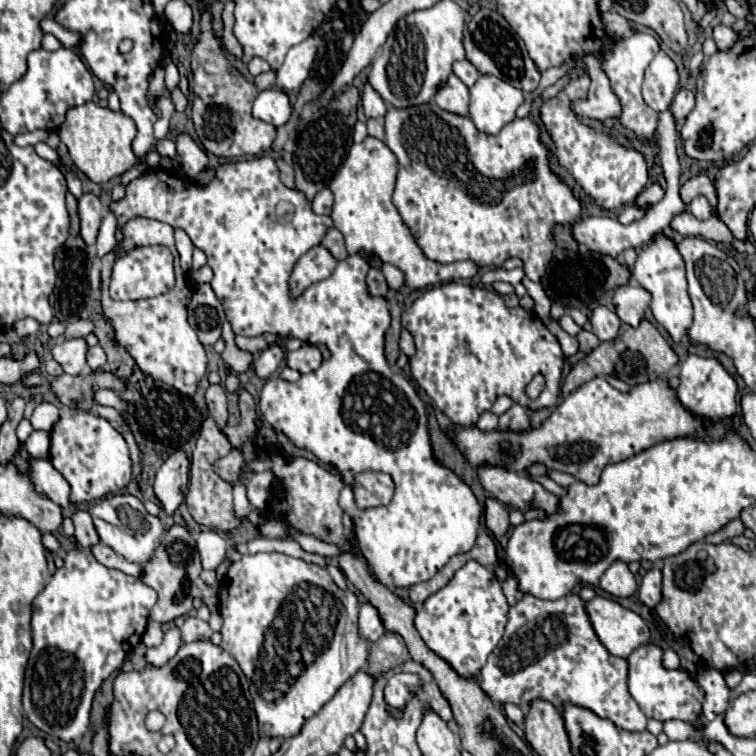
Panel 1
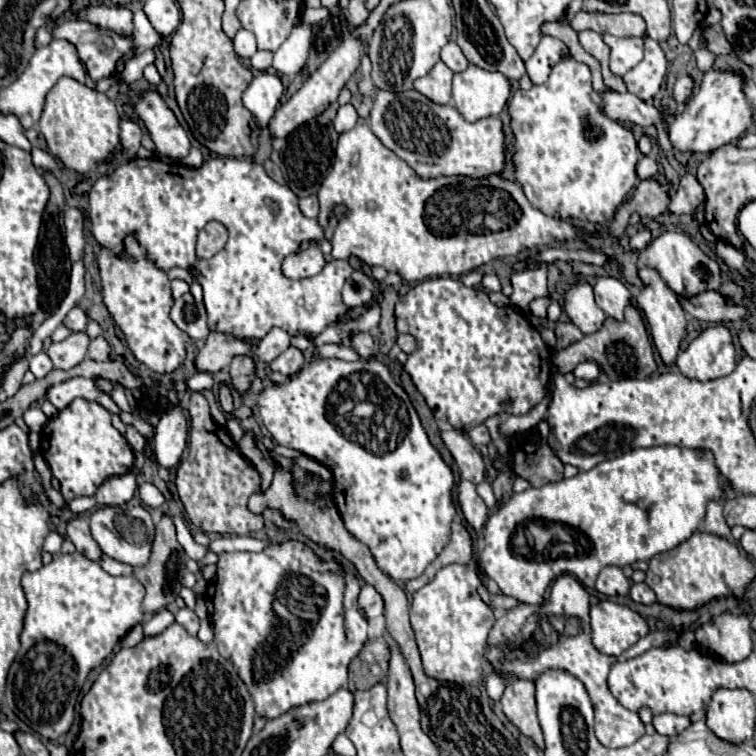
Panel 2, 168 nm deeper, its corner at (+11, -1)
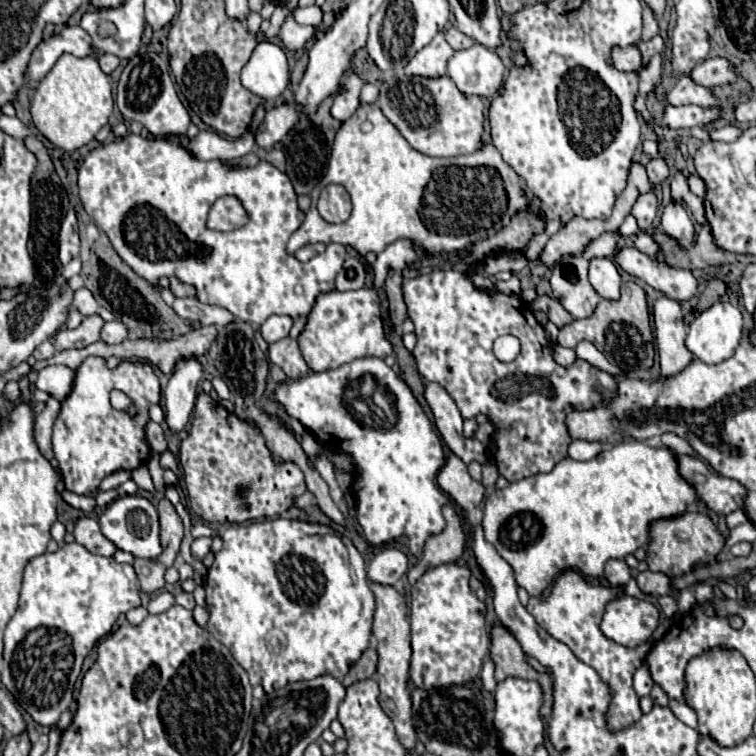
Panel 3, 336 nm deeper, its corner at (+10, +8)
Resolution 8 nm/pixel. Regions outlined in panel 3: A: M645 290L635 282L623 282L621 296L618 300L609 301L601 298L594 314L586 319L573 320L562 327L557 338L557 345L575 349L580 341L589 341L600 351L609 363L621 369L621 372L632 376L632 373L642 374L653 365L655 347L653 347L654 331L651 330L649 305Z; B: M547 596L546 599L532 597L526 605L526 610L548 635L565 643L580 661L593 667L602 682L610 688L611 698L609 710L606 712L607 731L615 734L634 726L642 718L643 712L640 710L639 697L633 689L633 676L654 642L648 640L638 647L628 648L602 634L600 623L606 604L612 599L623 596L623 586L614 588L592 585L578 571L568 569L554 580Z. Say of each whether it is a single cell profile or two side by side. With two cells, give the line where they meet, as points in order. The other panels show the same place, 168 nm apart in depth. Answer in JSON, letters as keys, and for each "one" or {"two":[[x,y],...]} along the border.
{"A":"one","B":"one"}

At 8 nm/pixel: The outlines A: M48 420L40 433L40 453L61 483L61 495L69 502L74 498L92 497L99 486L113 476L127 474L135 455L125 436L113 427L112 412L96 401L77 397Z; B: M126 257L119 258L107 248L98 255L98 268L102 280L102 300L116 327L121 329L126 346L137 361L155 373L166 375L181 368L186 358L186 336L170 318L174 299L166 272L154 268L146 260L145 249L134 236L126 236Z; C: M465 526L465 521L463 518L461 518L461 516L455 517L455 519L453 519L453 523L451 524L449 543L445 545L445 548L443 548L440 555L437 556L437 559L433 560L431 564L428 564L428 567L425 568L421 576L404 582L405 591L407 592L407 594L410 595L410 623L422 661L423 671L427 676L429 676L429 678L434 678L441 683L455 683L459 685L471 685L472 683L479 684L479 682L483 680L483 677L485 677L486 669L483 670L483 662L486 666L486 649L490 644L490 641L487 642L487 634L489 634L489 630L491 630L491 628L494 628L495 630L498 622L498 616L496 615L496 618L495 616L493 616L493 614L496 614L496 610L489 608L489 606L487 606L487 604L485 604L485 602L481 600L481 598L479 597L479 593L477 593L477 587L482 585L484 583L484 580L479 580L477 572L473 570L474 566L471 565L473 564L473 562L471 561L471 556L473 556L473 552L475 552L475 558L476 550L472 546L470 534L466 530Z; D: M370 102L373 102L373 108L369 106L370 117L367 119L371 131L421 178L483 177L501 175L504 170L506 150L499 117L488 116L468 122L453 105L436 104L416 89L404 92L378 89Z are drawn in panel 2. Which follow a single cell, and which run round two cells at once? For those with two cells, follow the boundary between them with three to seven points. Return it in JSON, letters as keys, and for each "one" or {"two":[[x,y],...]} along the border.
{"A":"one","B":"one","C":{"two":[[470,565],[458,562],[449,563],[441,567],[429,581],[409,594]]},"D":"one"}

